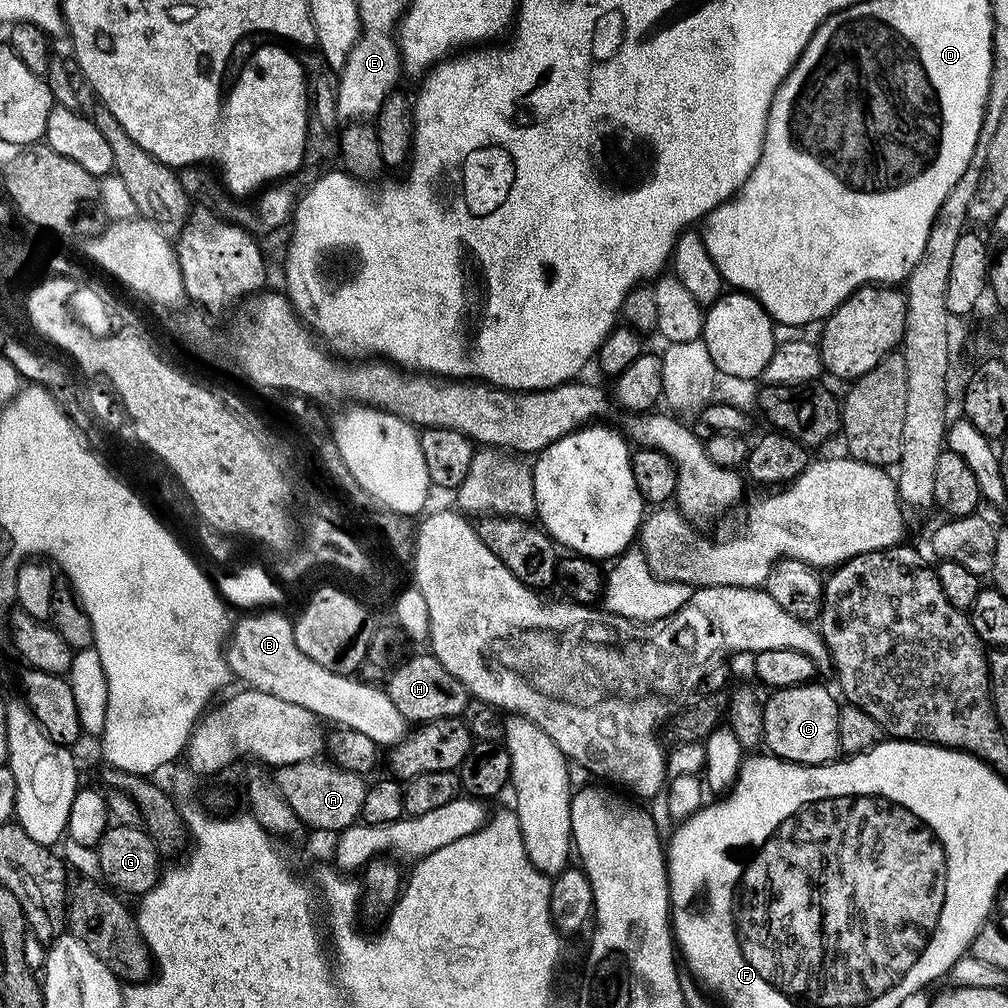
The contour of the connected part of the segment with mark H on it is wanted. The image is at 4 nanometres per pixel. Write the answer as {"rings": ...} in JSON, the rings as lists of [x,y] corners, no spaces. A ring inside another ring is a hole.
{"rings":[[[411,656],[397,664],[386,680],[390,702],[394,702],[404,719],[409,722],[427,722],[451,716],[463,717],[464,708],[470,699],[466,686],[462,686],[462,682],[458,682],[458,678],[454,678],[454,674],[450,674],[450,670],[446,670],[446,666],[442,666],[436,656]]]}

